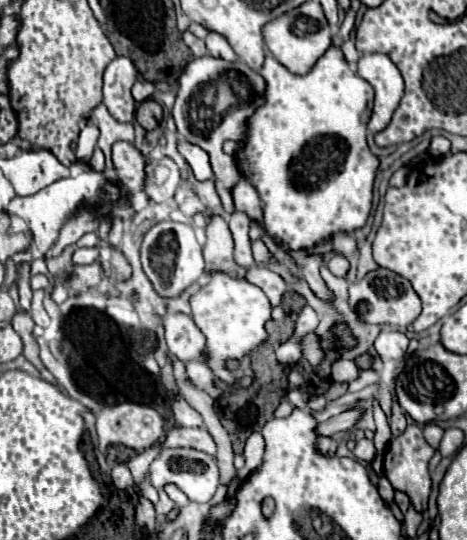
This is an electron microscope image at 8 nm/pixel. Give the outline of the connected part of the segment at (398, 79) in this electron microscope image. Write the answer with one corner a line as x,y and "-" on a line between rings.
382,53
362,55
358,61
358,75
366,79
376,91
368,129
372,133
378,133
388,125
394,109
404,95
404,79
390,57

